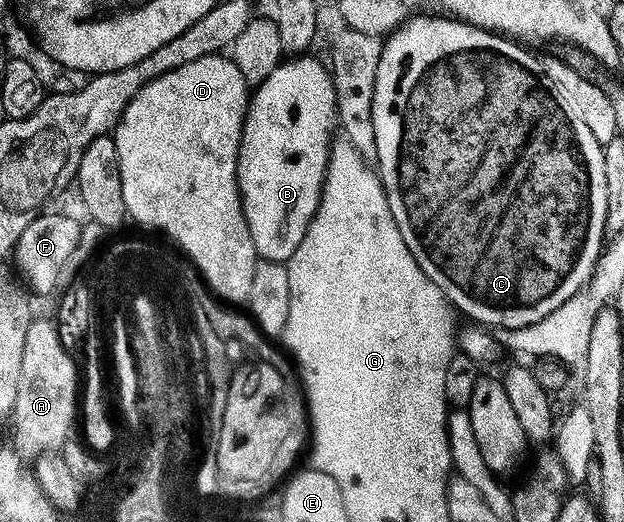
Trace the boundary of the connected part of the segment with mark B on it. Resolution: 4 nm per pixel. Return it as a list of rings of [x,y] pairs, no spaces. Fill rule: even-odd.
[[[302,55],[297,59],[286,59],[283,65],[275,64],[266,78],[250,94],[250,103],[246,106],[246,118],[242,124],[242,138],[240,139],[240,151],[238,152],[238,194],[242,197],[242,210],[244,219],[248,223],[248,231],[252,235],[254,249],[263,261],[289,262],[290,257],[300,247],[300,239],[308,231],[308,227],[314,218],[314,212],[318,210],[318,204],[322,198],[322,185],[326,182],[326,168],[330,162],[330,147],[332,136],[330,132],[336,129],[337,95],[334,90],[331,70],[325,64],[323,66],[311,55]]]

